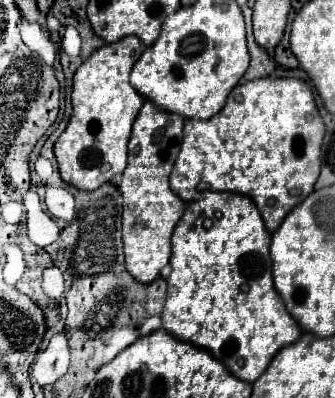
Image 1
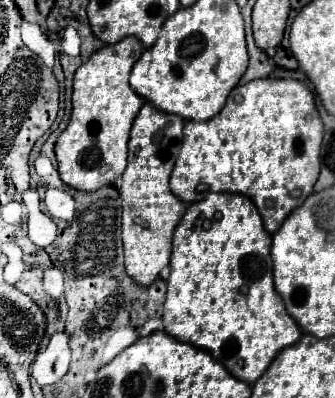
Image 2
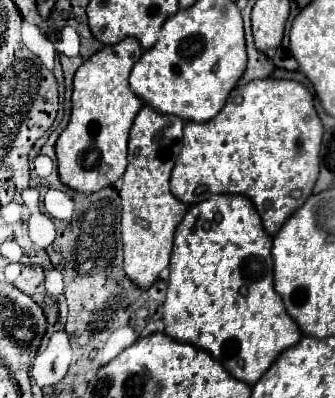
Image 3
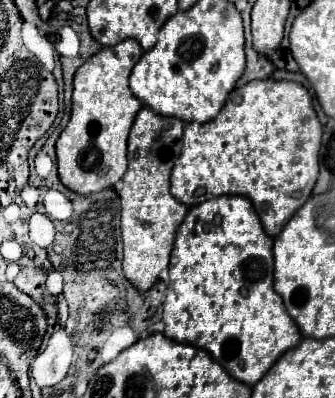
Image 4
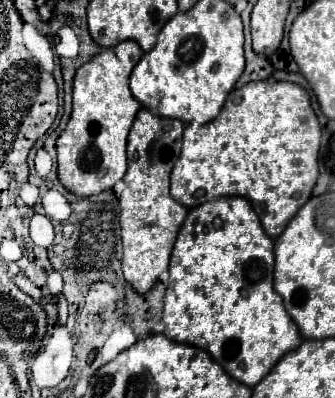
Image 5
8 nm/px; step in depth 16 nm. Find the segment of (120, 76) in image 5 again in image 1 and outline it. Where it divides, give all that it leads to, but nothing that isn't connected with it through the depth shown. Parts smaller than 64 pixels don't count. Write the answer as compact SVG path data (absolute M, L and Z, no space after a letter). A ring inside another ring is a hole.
M126 36L94 50L90 58L76 70L72 118L54 144L54 154L64 182L82 190L96 190L104 182L112 182L116 174L124 172L126 144L130 140L134 118L144 104L144 98L130 84L130 68L140 54L140 38Z

